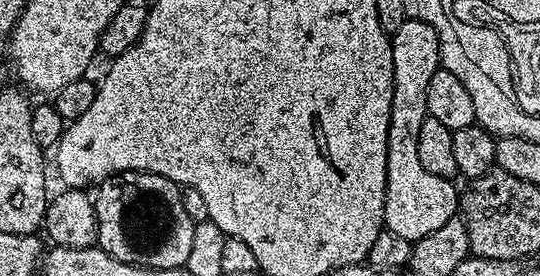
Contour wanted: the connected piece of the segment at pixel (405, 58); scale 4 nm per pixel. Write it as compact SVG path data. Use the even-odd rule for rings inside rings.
M406 19L389 42L393 64L393 94L387 131L387 191L385 192L385 229L399 239L414 242L439 231L447 219L458 216L459 189L448 177L431 175L419 159L419 127L429 116L427 87L435 71L442 68L441 40L431 23Z

